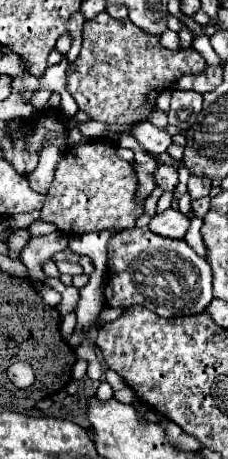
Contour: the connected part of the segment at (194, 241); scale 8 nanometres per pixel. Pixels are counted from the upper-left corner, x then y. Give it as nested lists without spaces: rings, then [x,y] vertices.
[[[191,217],[191,227],[189,227],[189,231],[187,231],[187,235],[185,235],[185,241],[203,257],[203,259],[207,259],[207,245],[205,245],[205,241],[203,241],[203,237],[201,237],[201,219],[197,219],[197,217]]]

